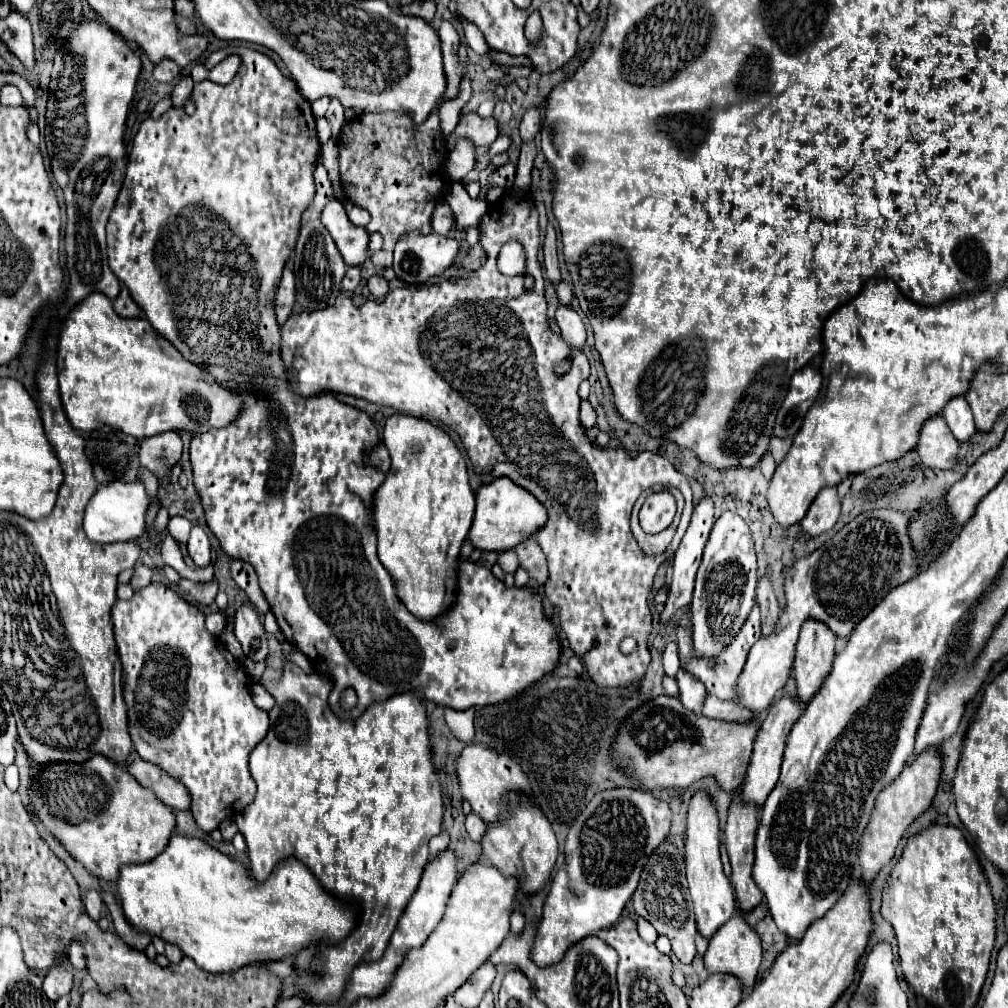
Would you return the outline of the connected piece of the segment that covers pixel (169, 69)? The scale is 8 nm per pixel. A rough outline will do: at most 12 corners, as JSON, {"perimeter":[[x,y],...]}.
{"perimeter":[[164,59],[154,69],[154,79],[172,83],[180,67]]}

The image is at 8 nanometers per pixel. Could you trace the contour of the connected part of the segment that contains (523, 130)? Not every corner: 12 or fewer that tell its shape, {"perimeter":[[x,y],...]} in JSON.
{"perimeter":[[529,108],[521,120],[522,142],[534,141],[540,130],[541,114]]}

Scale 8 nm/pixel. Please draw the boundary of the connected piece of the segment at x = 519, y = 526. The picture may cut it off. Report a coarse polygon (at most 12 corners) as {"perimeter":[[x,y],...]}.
{"perimeter":[[508,477],[482,485],[470,543],[508,551],[548,521]]}

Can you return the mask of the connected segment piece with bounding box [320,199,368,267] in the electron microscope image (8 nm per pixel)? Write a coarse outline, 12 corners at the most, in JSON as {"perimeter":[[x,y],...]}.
{"perimeter":[[332,199],[322,217],[348,267],[368,257],[368,233]]}

